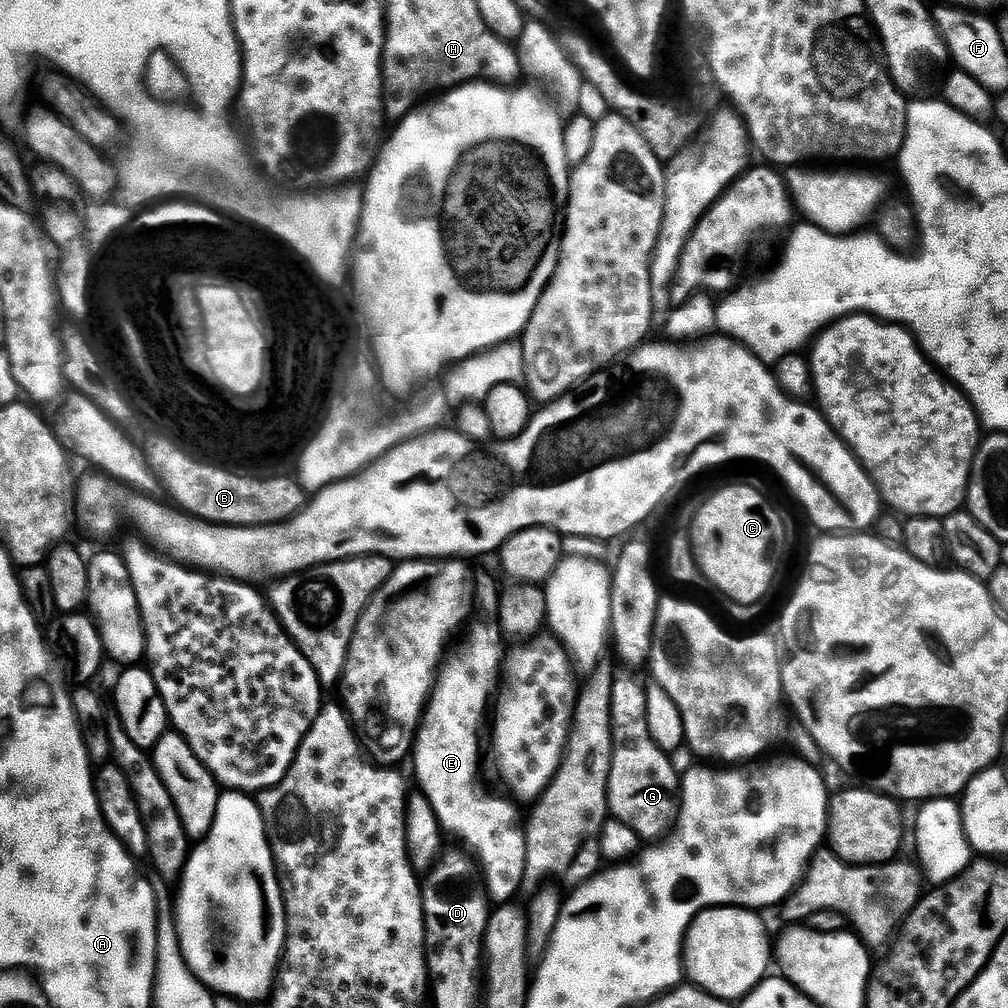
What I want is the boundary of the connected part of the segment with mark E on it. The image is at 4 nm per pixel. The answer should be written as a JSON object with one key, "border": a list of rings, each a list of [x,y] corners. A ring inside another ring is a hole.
{"border":[[[484,576],[480,580],[479,577],[478,608],[484,611],[488,619],[484,624],[484,636],[474,637],[453,660],[451,657],[441,667],[416,734],[414,760],[416,756],[419,791],[428,799],[441,829],[449,837],[457,836],[480,859],[480,868],[484,871],[483,887],[487,895],[493,901],[508,902],[516,891],[521,891],[524,883],[526,842],[522,816],[520,820],[516,813],[517,805],[511,799],[487,796],[476,785],[480,727],[484,724],[484,715],[487,712],[489,715],[506,664],[506,651],[500,645],[502,633],[497,619],[501,601],[502,594],[496,590],[495,578]]]}

